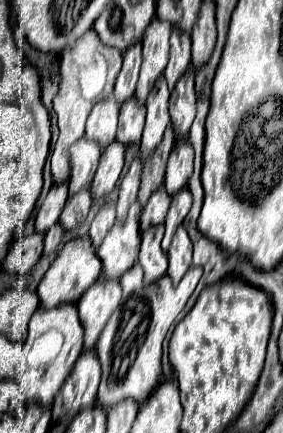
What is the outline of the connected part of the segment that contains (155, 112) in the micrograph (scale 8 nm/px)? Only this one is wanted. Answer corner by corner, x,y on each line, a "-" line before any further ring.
160,77
146,101
148,113
146,113
146,127
144,127
144,135
142,135
142,143
140,143
142,161
146,161
154,153
154,149
162,141
164,129
170,125
168,101
170,101
170,89
168,89
164,77

